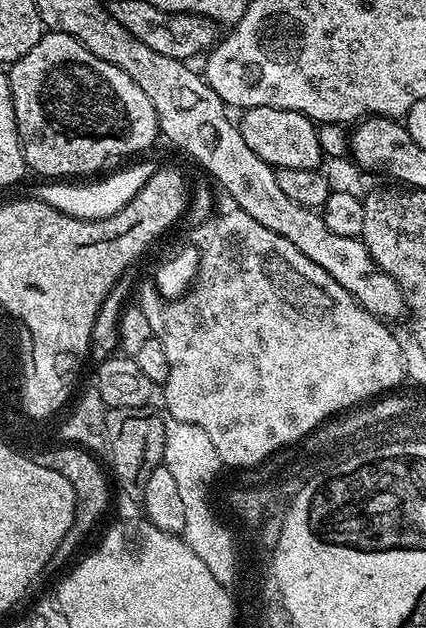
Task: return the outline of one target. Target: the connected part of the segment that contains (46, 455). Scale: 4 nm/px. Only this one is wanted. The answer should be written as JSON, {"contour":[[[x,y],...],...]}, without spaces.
{"contour":[[[77,446],[61,447],[50,448],[47,452],[46,450],[39,451],[38,462],[40,466],[48,466],[48,470],[56,470],[56,474],[68,478],[68,486],[72,486],[74,491],[74,525],[70,527],[68,534],[64,534],[60,546],[56,546],[52,558],[46,563],[46,572],[50,574],[58,571],[61,573],[75,559],[74,551],[85,542],[86,535],[97,526],[98,519],[105,514],[106,507],[110,504],[110,488],[112,492],[111,477],[104,467],[103,461],[101,464],[97,460],[99,457],[93,451]]]}

